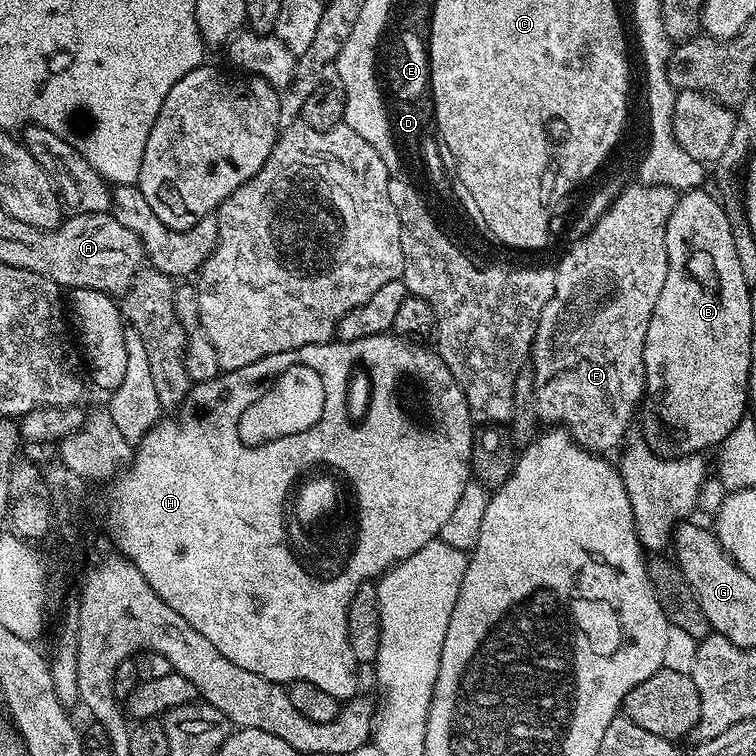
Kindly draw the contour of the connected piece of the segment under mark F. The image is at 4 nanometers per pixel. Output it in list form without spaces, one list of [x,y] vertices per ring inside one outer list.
[[[633,183],[624,189],[620,197],[610,206],[593,229],[580,241],[571,245],[568,253],[560,260],[560,265],[555,265],[556,289],[546,302],[536,327],[536,337],[532,343],[530,367],[534,373],[534,398],[536,399],[536,418],[541,425],[559,426],[568,432],[587,452],[608,454],[611,448],[619,449],[629,435],[628,423],[633,423],[644,394],[644,347],[646,346],[646,326],[650,326],[650,314],[654,310],[654,302],[658,302],[658,294],[662,294],[662,286],[666,286],[666,222],[674,210],[677,193],[662,184]]]

